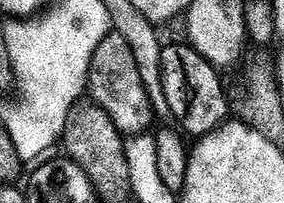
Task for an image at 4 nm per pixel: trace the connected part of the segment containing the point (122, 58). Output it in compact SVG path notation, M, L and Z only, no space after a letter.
M121 35L107 36L94 51L90 72L87 75L87 87L90 99L103 109L121 136L125 138L137 136L147 131L152 122L155 122L154 108L148 98L135 55L127 40Z

